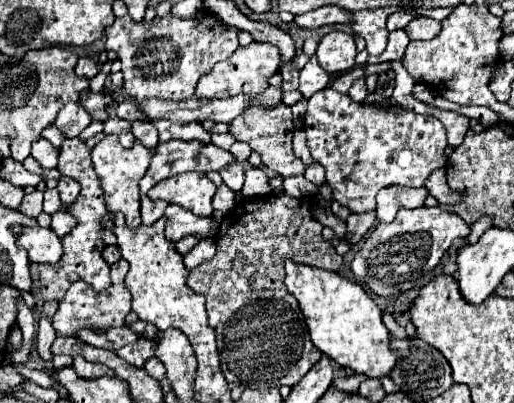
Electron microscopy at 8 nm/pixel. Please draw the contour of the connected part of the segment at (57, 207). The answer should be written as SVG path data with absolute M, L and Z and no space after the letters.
M47 189L45 191L45 203L43 203L43 211L45 213L55 213L55 211L61 211L63 205L61 205L61 199L59 199L59 191L57 189Z

